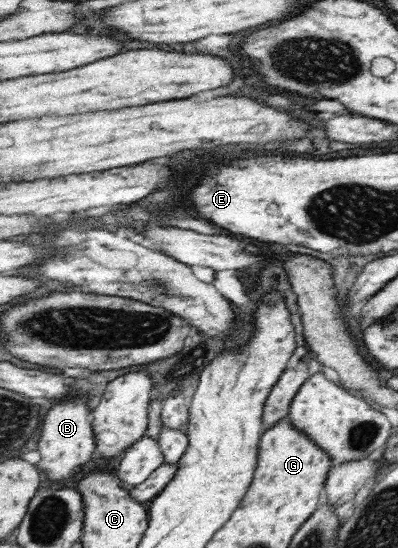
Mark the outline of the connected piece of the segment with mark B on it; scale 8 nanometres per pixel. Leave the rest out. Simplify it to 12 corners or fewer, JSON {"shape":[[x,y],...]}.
{"shape":[[84,397],[47,411],[37,466],[66,485],[99,449]]}

